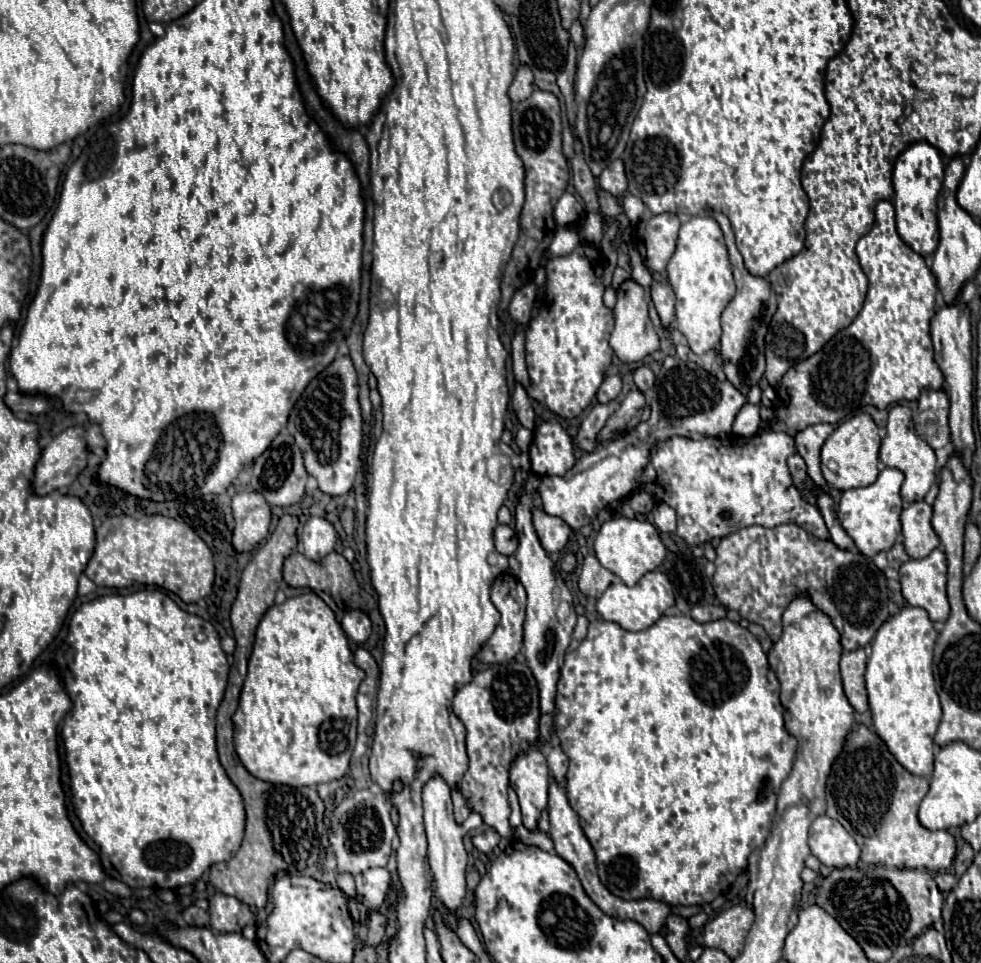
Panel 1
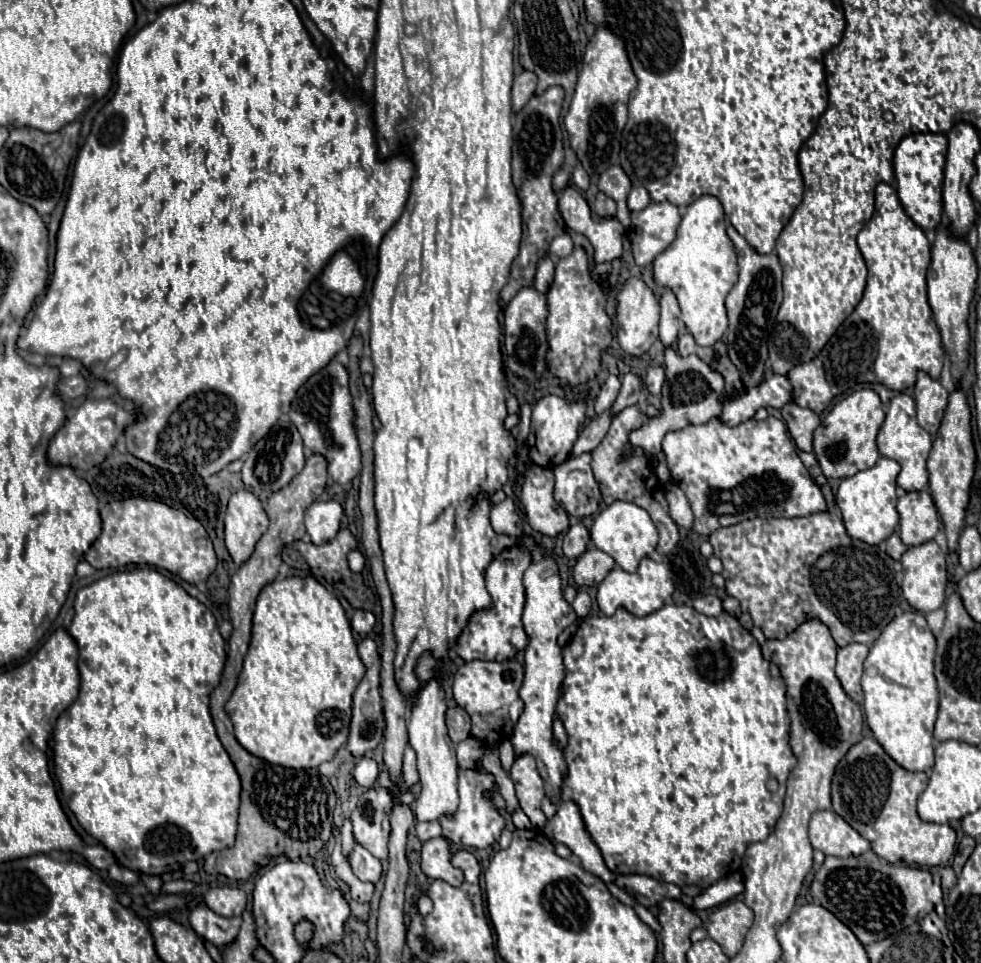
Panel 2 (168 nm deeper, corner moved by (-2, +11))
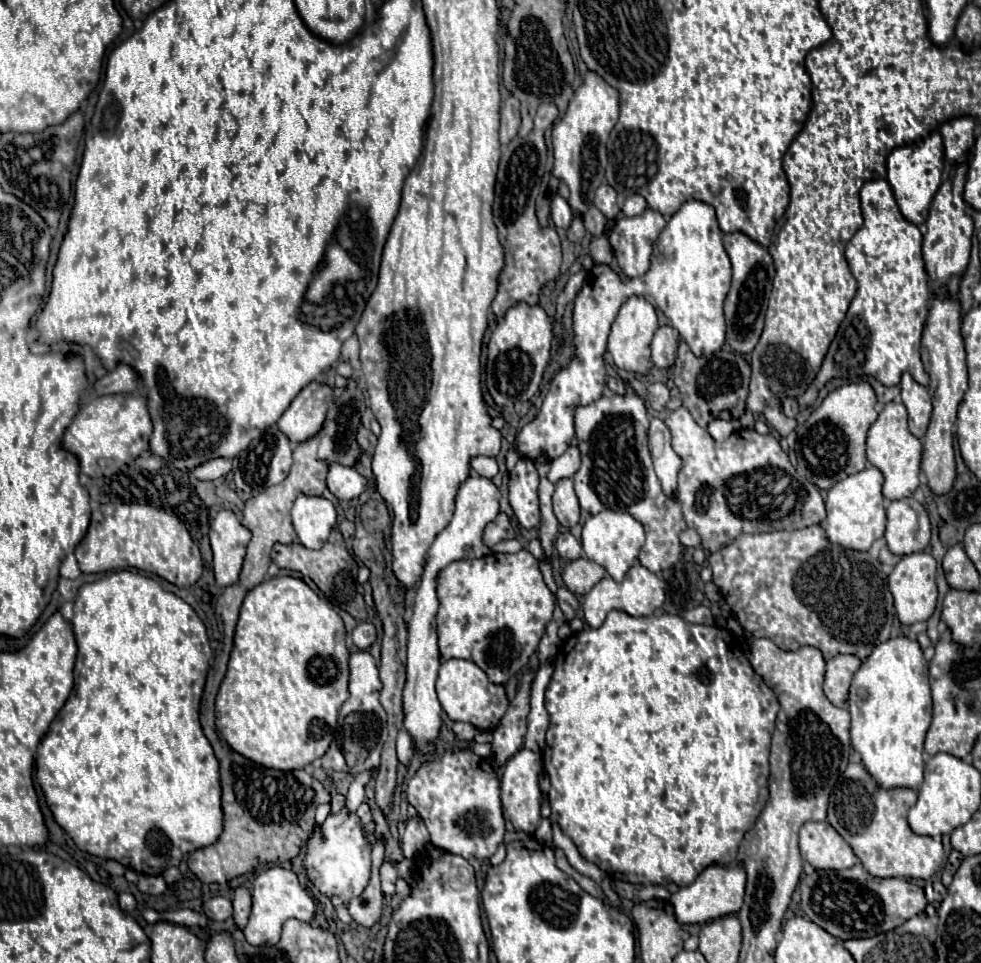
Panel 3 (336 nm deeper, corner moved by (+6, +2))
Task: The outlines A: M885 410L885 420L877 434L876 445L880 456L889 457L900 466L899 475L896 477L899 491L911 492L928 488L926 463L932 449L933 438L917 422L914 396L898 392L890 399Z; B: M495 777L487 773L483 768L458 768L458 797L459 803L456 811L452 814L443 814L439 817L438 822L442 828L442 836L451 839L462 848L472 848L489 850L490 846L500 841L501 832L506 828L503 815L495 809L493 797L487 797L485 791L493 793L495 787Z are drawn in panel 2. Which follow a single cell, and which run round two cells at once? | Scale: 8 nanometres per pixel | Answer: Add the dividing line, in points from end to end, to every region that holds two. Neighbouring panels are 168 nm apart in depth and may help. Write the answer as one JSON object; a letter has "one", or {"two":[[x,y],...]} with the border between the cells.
{"A":"one","B":"one"}

